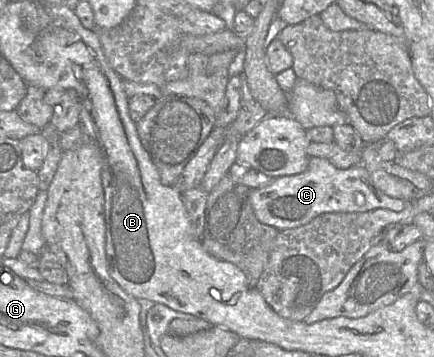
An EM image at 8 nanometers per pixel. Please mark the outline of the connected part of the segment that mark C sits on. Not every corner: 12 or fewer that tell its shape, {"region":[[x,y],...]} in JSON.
{"region":[[310,157],[300,174],[251,189],[256,218],[279,231],[324,213],[400,212],[362,164]]}

